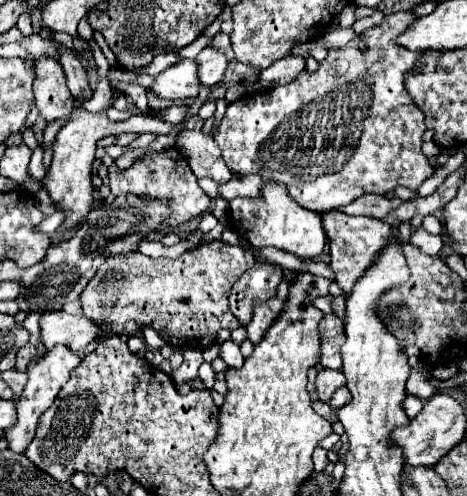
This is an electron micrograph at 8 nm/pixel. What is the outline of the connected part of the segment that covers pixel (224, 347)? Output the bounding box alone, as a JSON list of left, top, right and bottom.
[219,340,243,368]

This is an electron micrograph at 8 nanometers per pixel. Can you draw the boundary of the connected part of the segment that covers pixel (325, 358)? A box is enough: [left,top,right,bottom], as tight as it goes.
[319,314,345,370]

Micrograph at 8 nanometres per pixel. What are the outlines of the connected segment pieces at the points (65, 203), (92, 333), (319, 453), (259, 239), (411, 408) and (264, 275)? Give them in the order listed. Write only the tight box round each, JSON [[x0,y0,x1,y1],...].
[[43,100,204,230],[41,310,101,350],[313,446,329,472],[231,180,325,258],[403,394,423,418],[229,262,283,326]]

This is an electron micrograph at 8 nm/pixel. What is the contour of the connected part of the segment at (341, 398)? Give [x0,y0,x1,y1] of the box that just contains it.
[331,388,351,410]

